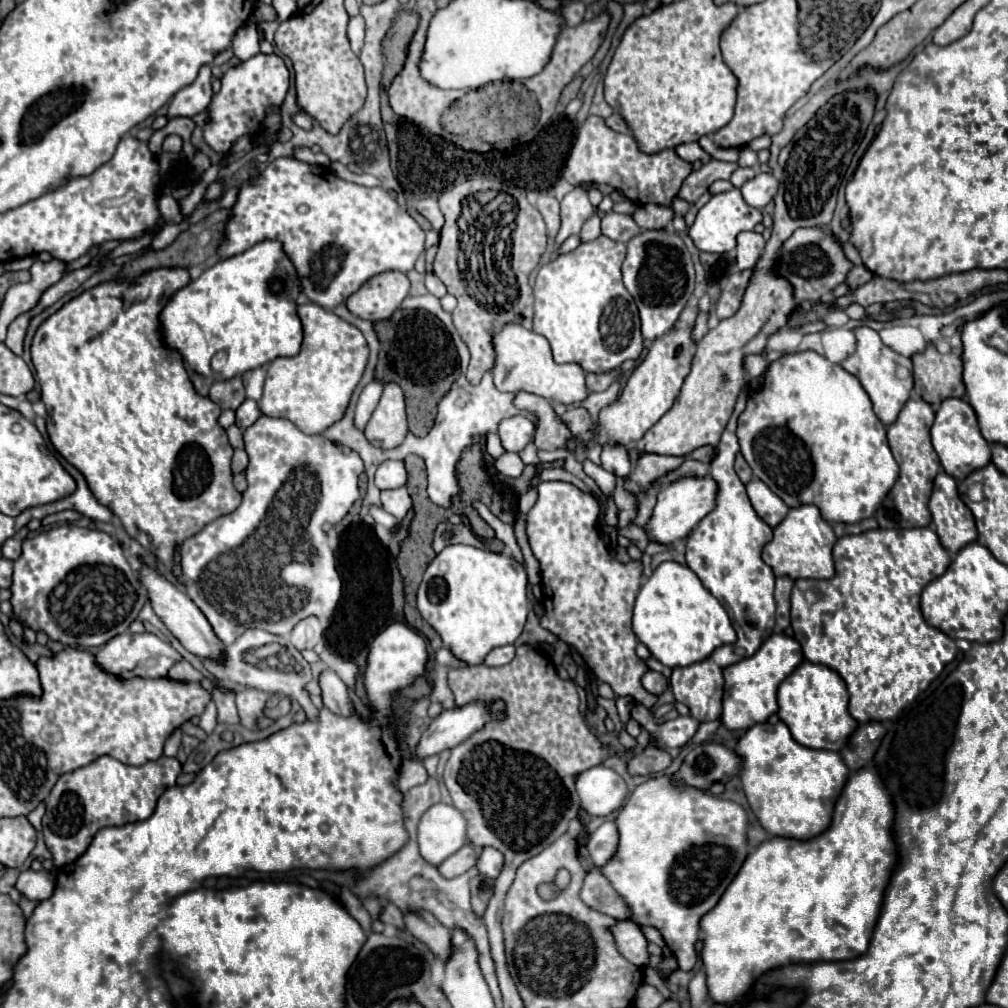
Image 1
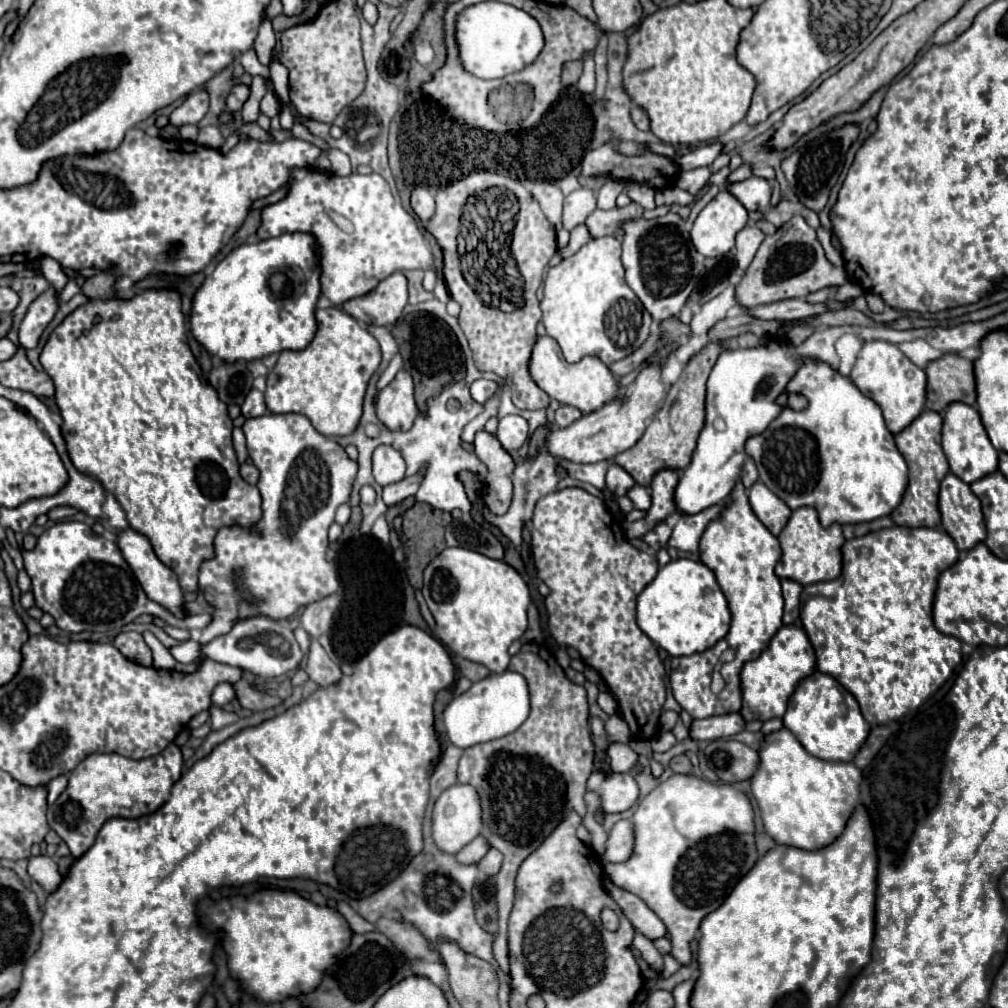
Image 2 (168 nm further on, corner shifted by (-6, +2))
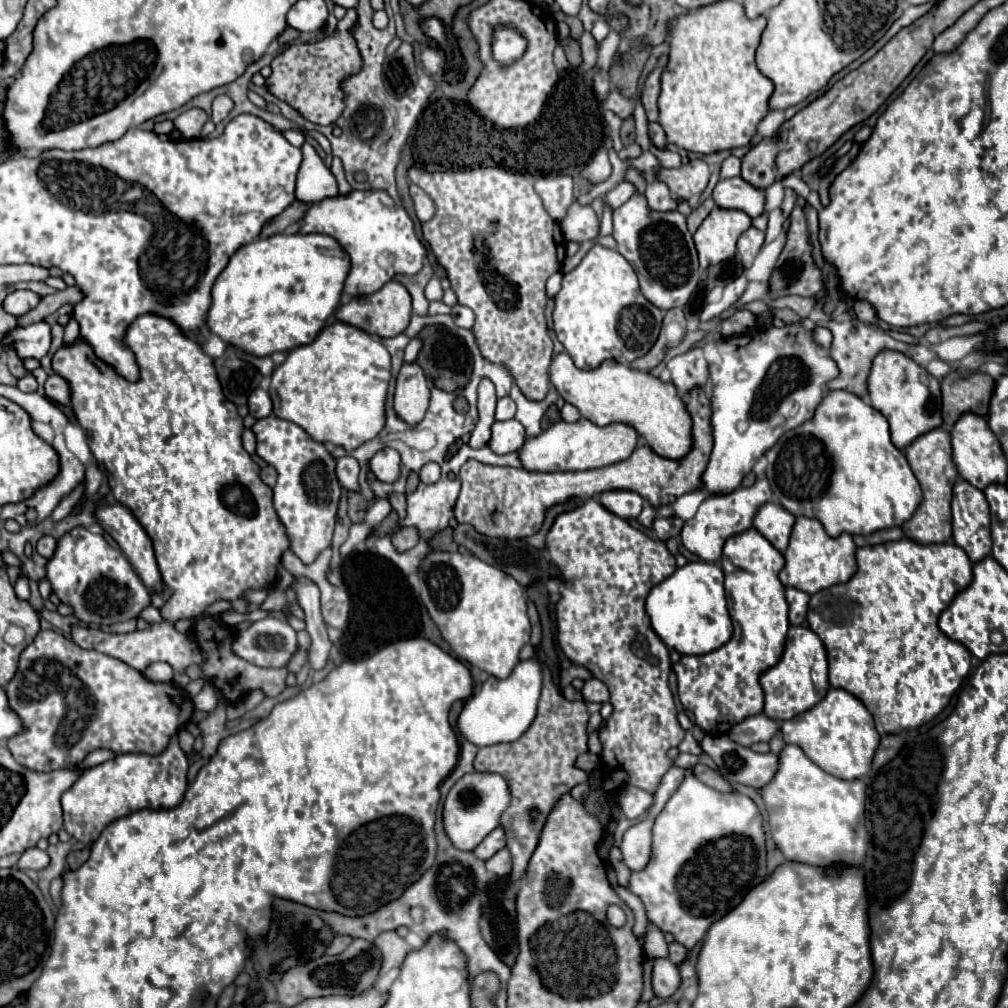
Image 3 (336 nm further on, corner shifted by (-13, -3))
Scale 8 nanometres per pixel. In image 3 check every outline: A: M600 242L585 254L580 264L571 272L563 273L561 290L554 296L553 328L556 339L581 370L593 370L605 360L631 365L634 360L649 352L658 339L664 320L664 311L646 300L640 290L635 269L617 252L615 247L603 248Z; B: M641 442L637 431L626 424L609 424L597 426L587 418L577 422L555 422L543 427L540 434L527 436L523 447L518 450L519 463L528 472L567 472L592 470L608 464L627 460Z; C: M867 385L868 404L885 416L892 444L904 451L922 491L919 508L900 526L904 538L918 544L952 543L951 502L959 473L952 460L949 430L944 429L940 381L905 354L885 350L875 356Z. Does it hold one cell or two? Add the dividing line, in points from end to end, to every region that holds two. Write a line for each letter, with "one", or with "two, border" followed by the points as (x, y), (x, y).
A: one
B: one
C: two, border (943, 427), (936, 427), (922, 433), (904, 451)

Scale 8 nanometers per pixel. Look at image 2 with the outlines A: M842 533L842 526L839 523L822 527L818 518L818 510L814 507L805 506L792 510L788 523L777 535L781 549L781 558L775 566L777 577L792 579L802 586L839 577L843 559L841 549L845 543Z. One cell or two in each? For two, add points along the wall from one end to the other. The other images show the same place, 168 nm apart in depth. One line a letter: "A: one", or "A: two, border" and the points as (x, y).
A: one

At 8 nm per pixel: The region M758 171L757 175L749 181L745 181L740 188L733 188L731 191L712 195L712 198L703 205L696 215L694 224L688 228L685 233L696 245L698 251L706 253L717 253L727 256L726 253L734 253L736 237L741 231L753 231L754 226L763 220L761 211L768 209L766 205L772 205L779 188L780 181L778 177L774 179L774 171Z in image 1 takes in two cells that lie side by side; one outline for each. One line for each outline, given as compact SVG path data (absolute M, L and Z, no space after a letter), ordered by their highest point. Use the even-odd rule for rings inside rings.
M764 170L758 171L757 175L749 181L745 181L744 184L739 188L742 193L742 197L748 205L752 208L759 210L766 210L772 205L773 197L775 197L779 188L780 181L778 177L774 179L772 175L775 175L774 171Z
M733 188L731 191L712 195L712 198L698 211L694 224L688 228L685 235L694 241L698 251L727 256L728 251L730 254L734 253L737 235L741 231L753 231L754 226L763 220L762 216L761 210L750 207L744 201L739 188Z

